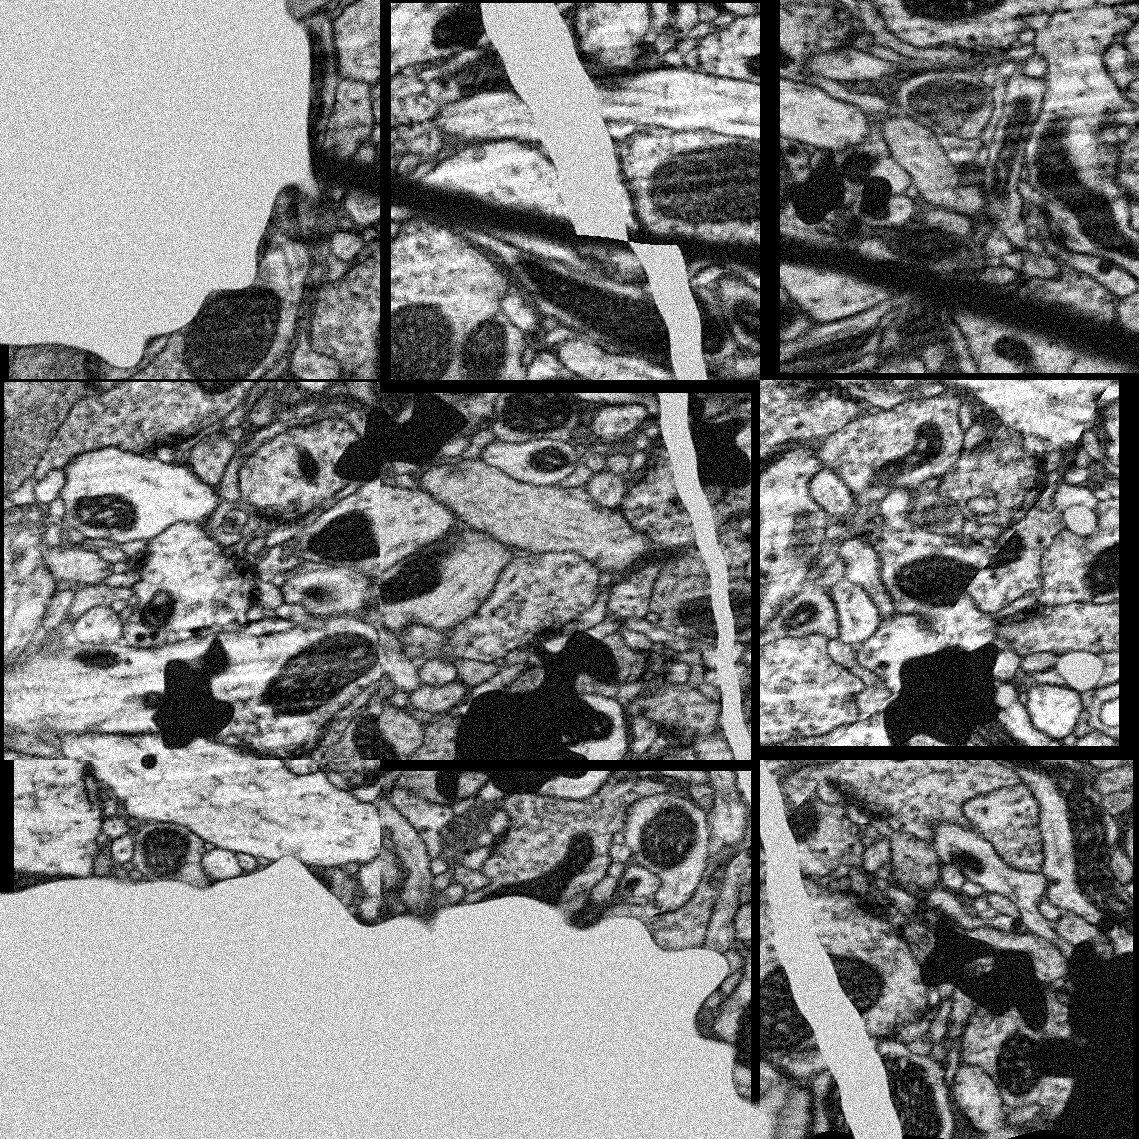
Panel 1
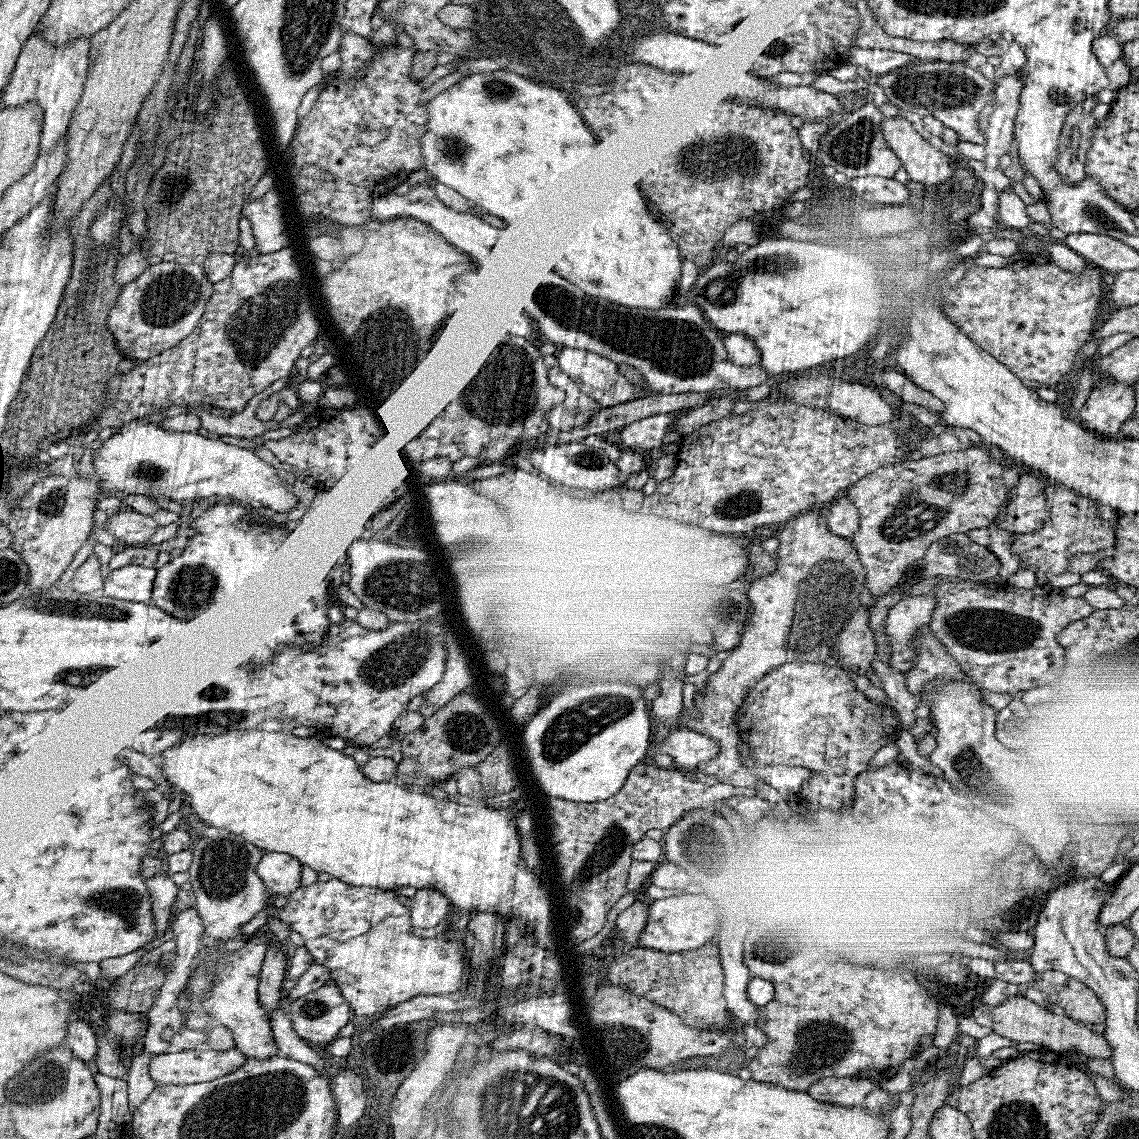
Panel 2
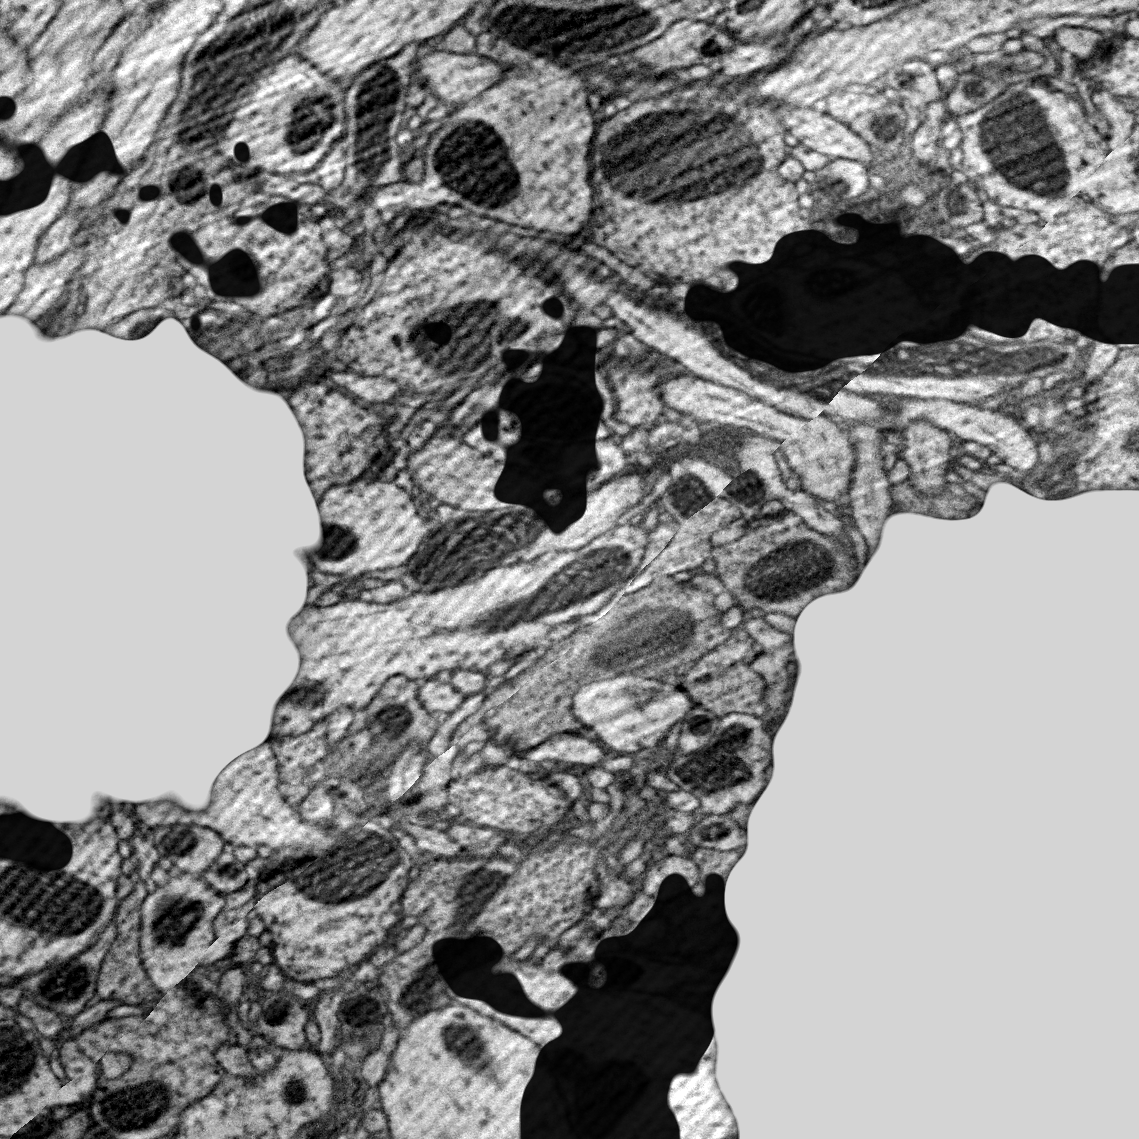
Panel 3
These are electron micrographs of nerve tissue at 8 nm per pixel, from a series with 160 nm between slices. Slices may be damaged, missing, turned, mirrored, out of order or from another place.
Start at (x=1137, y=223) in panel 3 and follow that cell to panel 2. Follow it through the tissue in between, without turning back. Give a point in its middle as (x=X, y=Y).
(x=1128, y=289)

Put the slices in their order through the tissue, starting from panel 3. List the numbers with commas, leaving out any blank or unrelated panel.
3, 1, 2

